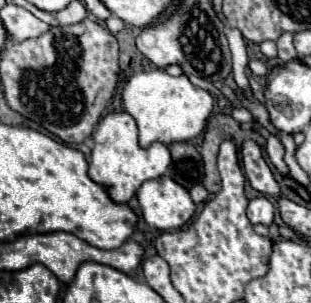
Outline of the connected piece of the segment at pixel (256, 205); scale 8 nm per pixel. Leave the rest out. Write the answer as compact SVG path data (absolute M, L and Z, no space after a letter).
M255 197L249 201L249 207L247 207L247 217L251 223L263 223L263 225L271 225L273 223L273 205L267 197Z

